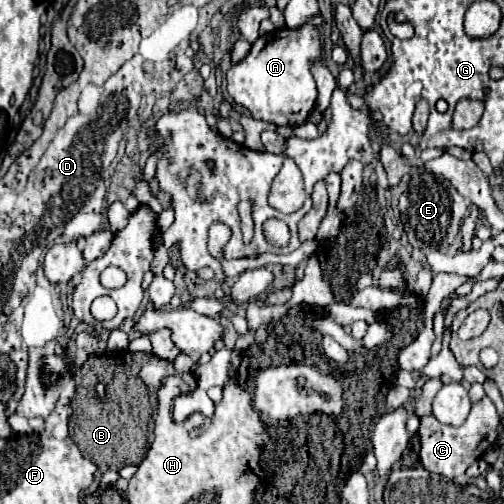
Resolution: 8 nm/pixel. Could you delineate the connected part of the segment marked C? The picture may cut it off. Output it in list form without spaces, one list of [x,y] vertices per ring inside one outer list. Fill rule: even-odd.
[[[482,397],[478,403],[474,403],[468,419],[458,427],[444,425],[434,415],[422,417],[420,429],[418,429],[422,467],[428,469],[430,473],[438,473],[438,475],[444,475],[448,479],[464,475],[464,471],[496,443],[496,439],[498,439],[498,433],[496,433],[498,421],[500,419],[498,419],[496,407],[490,401],[490,397]]]

